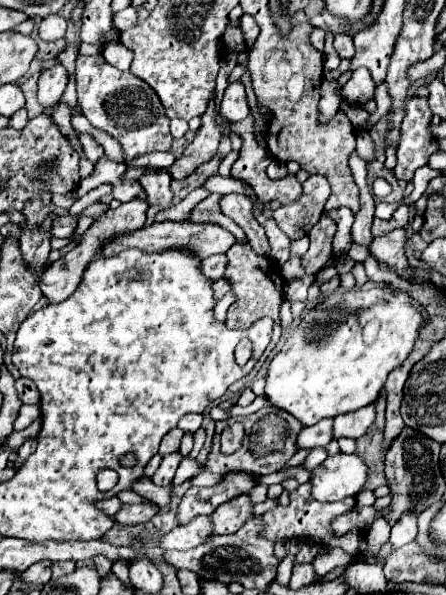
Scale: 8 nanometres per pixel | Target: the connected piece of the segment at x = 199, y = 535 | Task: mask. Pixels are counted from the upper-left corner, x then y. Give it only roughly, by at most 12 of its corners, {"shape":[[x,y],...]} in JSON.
{"shape":[[210,516],[160,538],[162,550],[188,550],[210,538]]}

